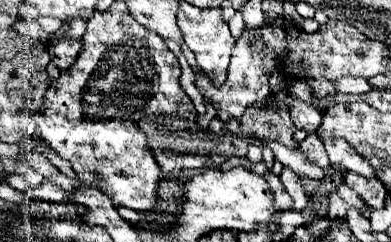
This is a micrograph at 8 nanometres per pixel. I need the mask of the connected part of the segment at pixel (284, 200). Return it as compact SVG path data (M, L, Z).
M268 172L268 184L270 184L270 188L274 188L274 204L278 204L278 208L282 208L282 210L292 210L294 200L284 190L284 184L280 182L280 178L274 176L272 172Z

